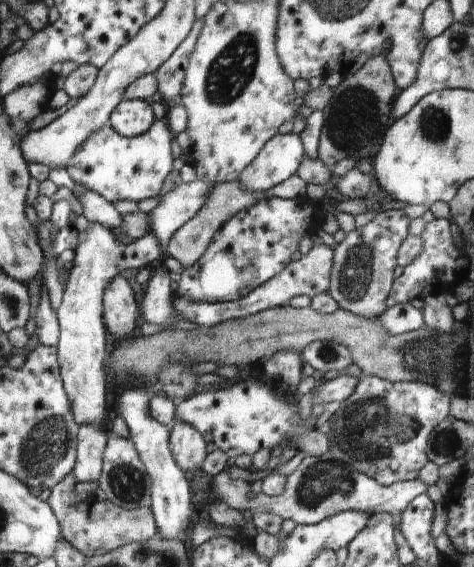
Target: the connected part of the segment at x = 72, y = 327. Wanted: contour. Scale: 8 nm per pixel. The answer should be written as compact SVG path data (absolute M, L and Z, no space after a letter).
M91 223L89 231L79 232L73 268L70 270L63 303L58 310L61 322L61 343L59 345L61 371L65 389L73 402L73 413L79 425L95 425L101 428L107 420L109 387L107 367L109 339L111 337L105 321L105 298L109 285L127 269L143 269L163 256L163 247L157 235L148 233L132 244L125 245L117 240L115 233L103 223Z

